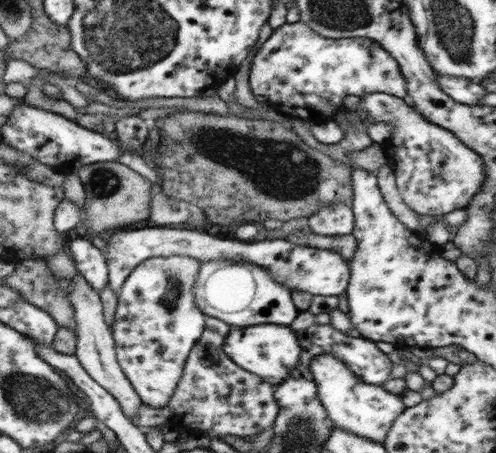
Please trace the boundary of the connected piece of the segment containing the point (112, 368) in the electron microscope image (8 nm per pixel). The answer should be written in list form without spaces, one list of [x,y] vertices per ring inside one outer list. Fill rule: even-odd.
[[[79,273],[73,277],[71,282],[73,289],[69,293],[68,300],[73,304],[75,323],[77,324],[76,353],[74,356],[77,357],[85,371],[120,404],[123,415],[133,422],[133,417],[137,415],[142,400],[117,361],[115,341],[112,330],[105,322],[100,294]]]

